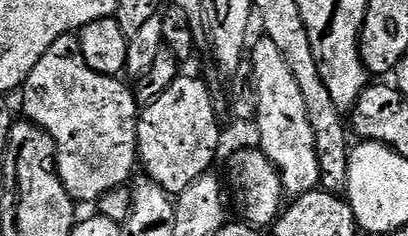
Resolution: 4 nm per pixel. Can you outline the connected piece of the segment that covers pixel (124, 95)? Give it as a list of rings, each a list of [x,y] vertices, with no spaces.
[[[68,34],[51,43],[22,86],[22,115],[53,138],[59,177],[71,199],[76,202],[98,202],[109,190],[124,187],[131,171],[137,168],[135,125],[139,122],[141,108],[134,91],[130,87],[126,88],[123,82],[113,76],[97,74],[97,70],[85,62],[85,54],[81,54],[78,35]]]

